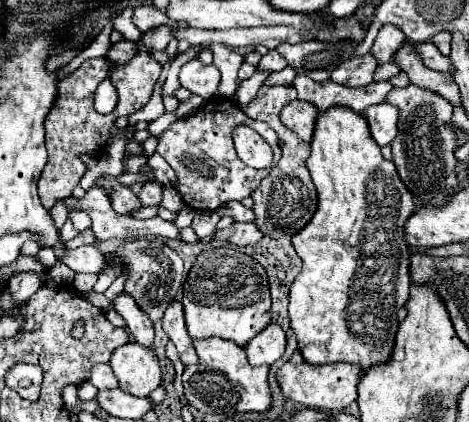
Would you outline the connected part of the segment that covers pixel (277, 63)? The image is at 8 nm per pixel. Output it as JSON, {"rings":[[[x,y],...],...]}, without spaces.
{"rings":[[[269,50],[269,54],[263,56],[261,62],[259,62],[259,68],[261,68],[261,70],[269,70],[269,72],[283,70],[285,66],[287,66],[287,60],[285,60],[277,50]]]}

